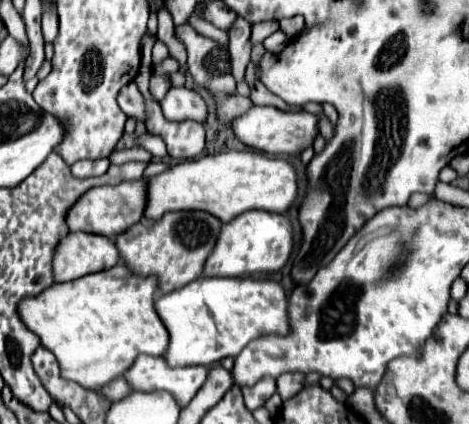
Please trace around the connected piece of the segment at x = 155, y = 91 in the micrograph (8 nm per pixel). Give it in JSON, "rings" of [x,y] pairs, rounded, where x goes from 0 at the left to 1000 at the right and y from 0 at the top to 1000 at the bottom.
{"rings":[[[362,132],[362,137],[354,137],[354,142],[345,142],[333,160],[328,160],[328,170],[324,170],[324,179],[320,179],[320,222],[324,222],[324,231],[333,236],[333,241],[341,241],[350,226],[354,226],[354,217],[362,212],[362,184],[358,184],[358,175],[362,170],[375,170],[384,156],[380,156],[380,146]]]}

